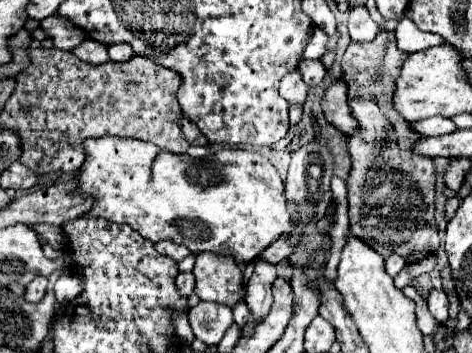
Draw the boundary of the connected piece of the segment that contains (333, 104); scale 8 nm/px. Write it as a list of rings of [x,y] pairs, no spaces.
[[[342,79],[326,89],[326,95],[322,99],[322,111],[326,121],[330,121],[344,135],[350,135],[358,129],[358,121],[352,117],[346,103],[346,85]]]

